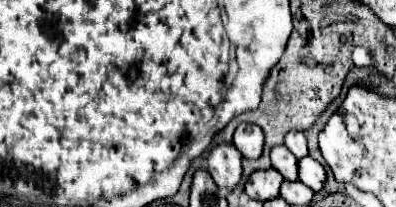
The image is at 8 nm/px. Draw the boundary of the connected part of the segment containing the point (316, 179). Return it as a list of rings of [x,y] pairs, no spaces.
[[[305,155],[299,159],[299,181],[303,181],[313,191],[319,191],[325,183],[325,169],[319,161]]]

